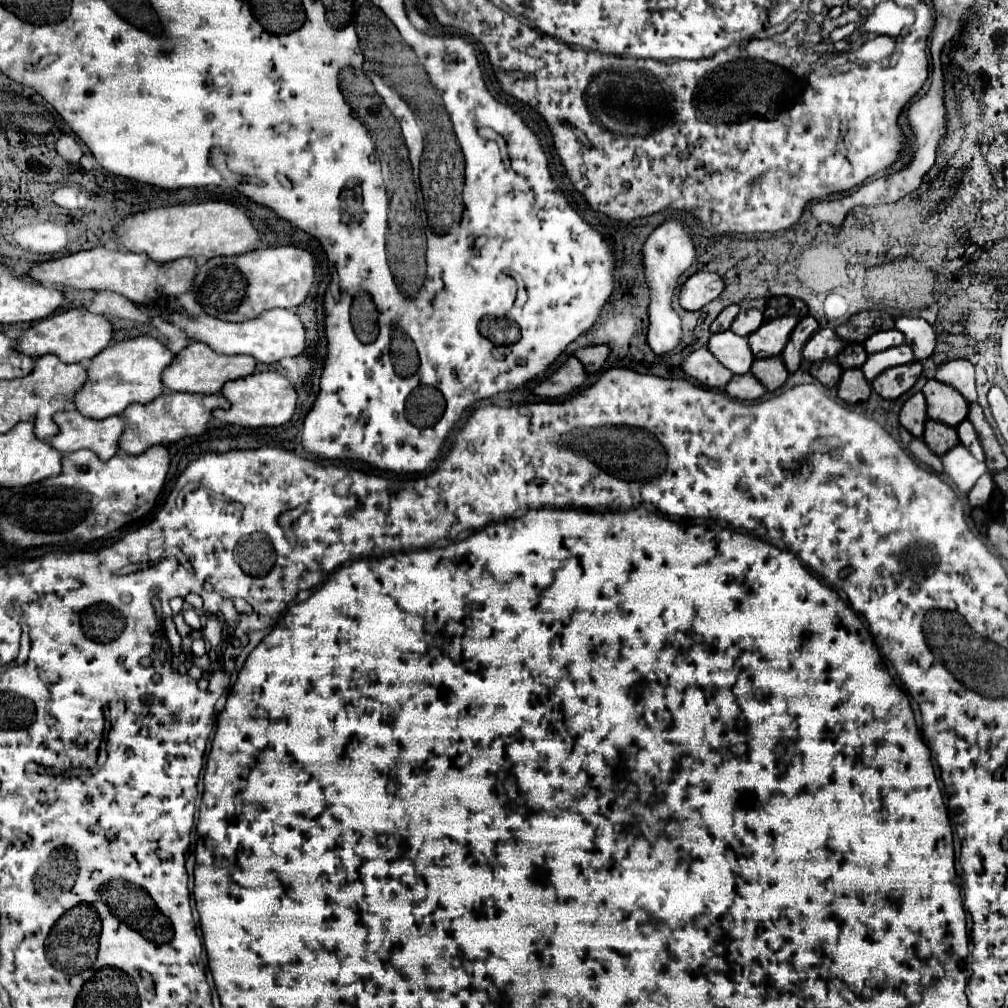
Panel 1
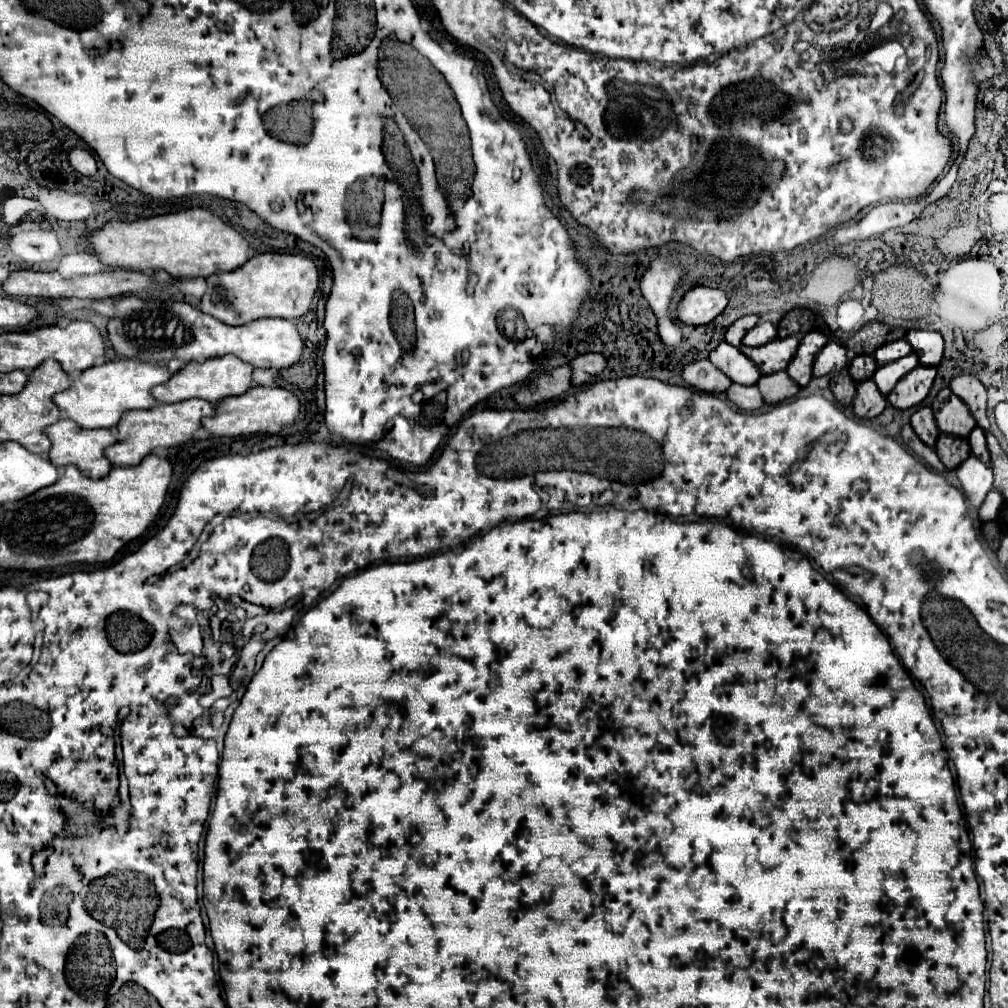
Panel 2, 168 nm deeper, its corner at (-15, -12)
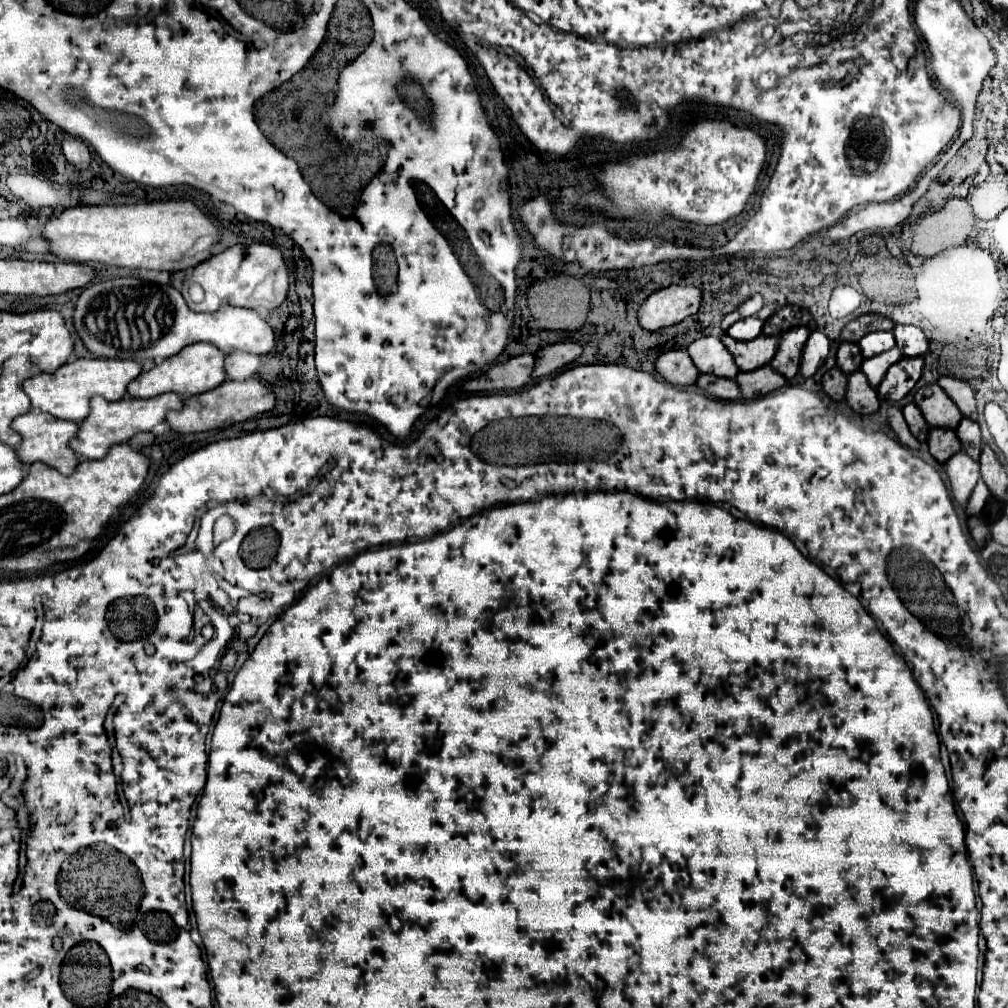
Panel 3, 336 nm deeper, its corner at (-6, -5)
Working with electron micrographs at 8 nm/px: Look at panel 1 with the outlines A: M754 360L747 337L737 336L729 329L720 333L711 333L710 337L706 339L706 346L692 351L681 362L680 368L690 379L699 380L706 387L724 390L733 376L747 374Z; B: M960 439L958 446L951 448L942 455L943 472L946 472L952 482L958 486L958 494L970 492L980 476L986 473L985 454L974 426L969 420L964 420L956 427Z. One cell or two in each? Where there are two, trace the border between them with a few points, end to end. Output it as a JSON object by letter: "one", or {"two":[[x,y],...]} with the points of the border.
{"A":{"two":[[706,346],[719,361],[734,375]]},"B":{"two":[[960,443],[979,461],[983,462]]}}

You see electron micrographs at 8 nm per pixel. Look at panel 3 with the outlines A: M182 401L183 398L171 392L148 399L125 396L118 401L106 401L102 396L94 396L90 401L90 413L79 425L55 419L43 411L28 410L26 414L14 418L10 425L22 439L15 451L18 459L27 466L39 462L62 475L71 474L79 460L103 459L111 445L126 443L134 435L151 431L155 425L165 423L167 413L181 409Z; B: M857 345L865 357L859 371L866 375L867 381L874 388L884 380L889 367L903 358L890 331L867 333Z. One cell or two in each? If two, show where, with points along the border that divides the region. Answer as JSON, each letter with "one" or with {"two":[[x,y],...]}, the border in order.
{"A":{"two":[[78,425],[74,435],[68,441],[68,445],[79,459]]},"B":{"two":[[895,346],[880,352],[865,358]]}}

